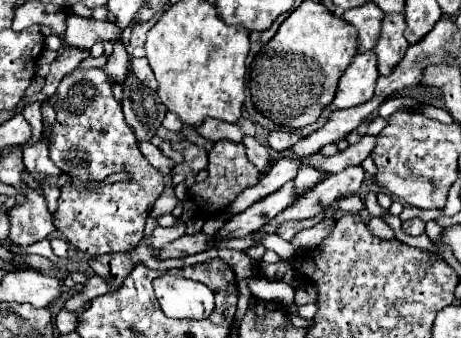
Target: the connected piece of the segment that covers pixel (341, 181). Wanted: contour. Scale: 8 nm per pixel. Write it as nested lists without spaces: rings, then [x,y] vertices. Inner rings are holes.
[[[361,165],[343,169],[341,173],[327,175],[321,183],[317,183],[305,197],[299,197],[289,209],[279,213],[273,221],[269,221],[259,233],[275,233],[277,227],[283,221],[295,221],[295,219],[309,219],[317,213],[331,207],[335,201],[339,201],[345,195],[353,195],[359,191],[363,183],[365,169]]]

